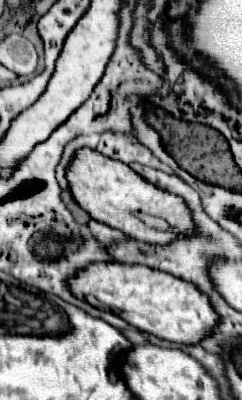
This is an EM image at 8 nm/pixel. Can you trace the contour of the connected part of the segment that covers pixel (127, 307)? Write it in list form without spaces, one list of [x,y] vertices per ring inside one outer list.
[[[97,262],[87,266],[87,270],[79,270],[79,274],[71,278],[71,294],[85,302],[91,300],[93,306],[113,312],[141,332],[175,344],[197,344],[211,334],[219,318],[209,298],[191,282],[183,282],[161,270],[123,262]]]

